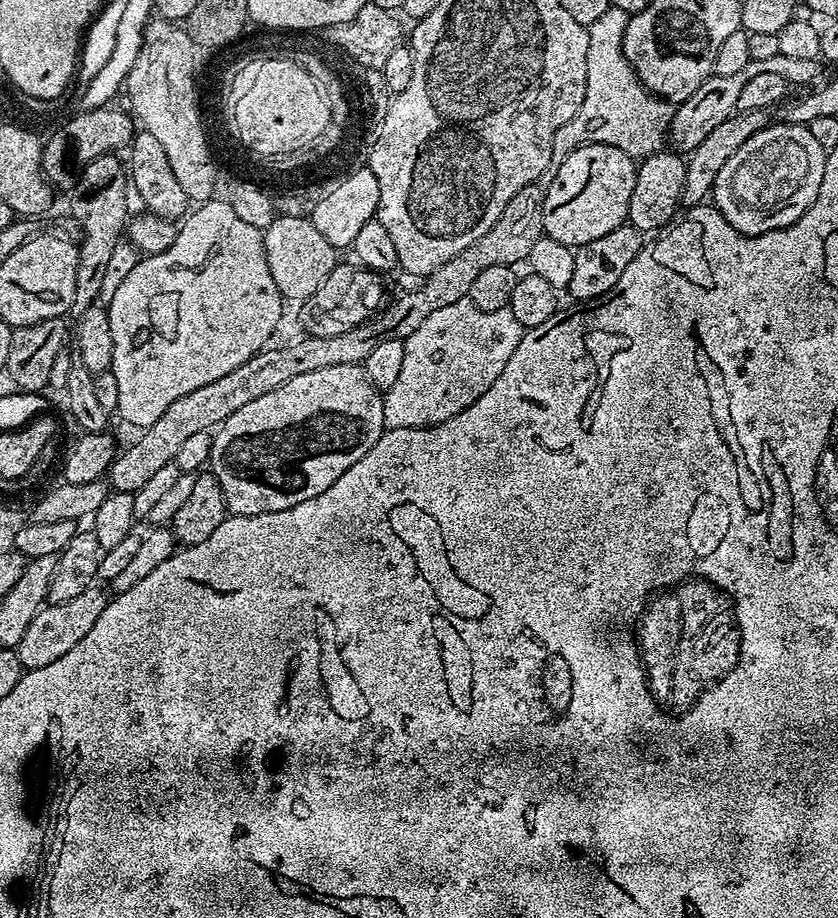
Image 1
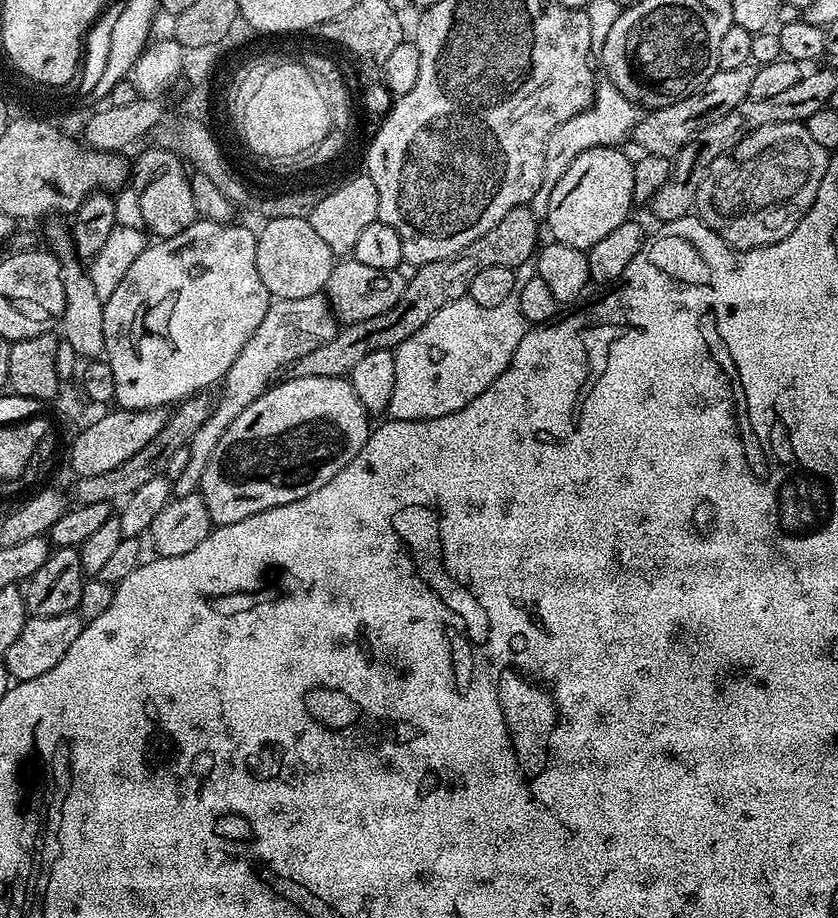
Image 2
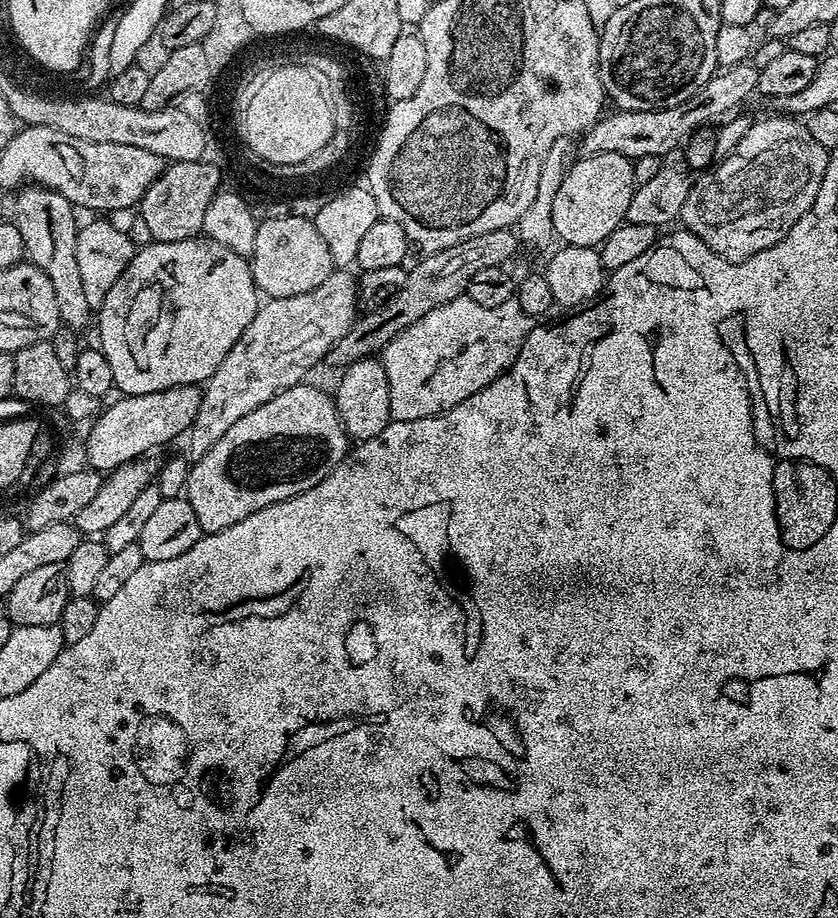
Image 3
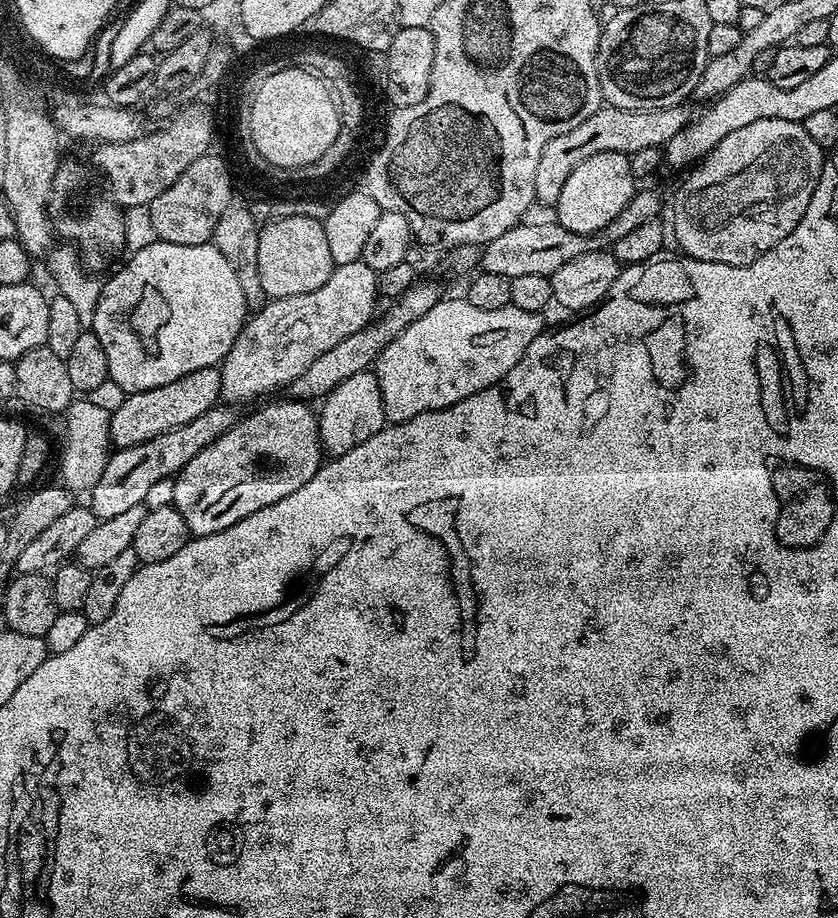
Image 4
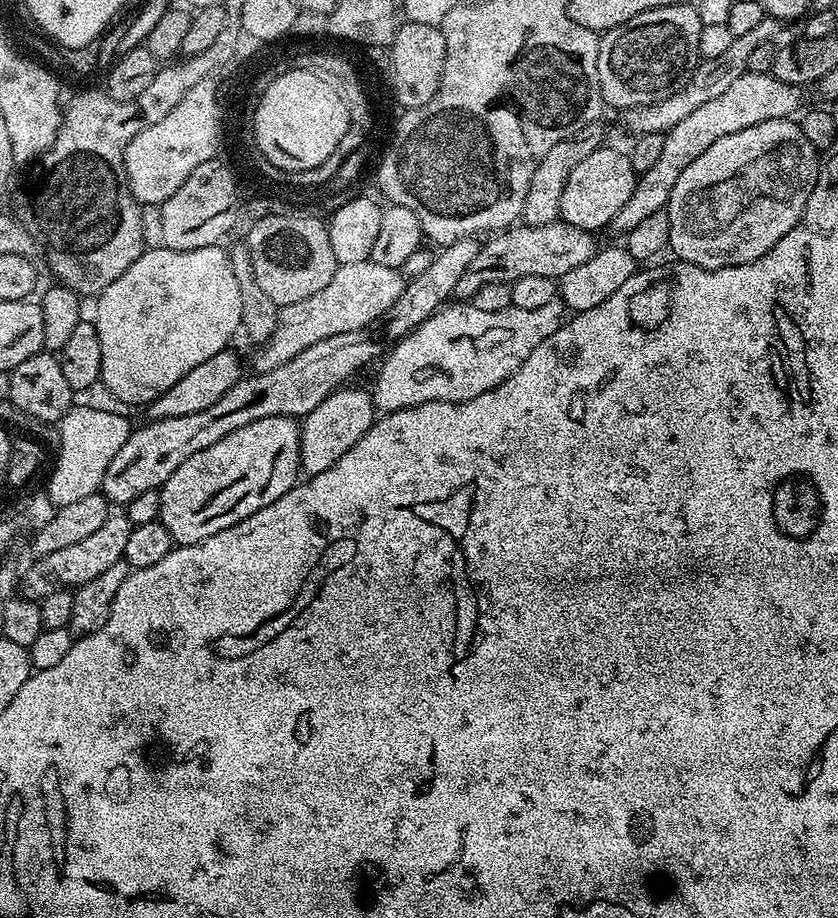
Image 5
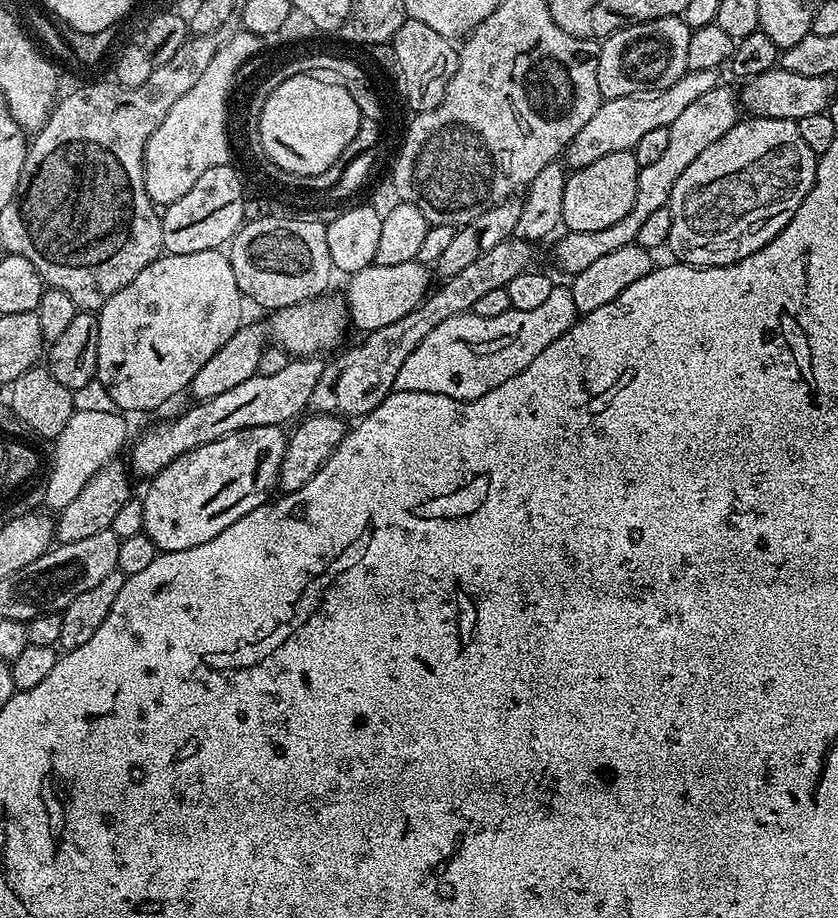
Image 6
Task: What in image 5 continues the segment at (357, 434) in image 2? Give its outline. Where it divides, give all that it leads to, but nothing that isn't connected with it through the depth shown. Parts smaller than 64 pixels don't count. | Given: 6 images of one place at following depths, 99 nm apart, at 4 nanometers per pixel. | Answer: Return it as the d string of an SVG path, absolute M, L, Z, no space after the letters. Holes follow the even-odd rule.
M290 416L258 418L258 422L250 422L250 426L242 426L242 430L226 434L226 438L218 438L214 446L198 450L198 454L186 458L186 462L166 478L158 490L160 524L170 530L177 545L202 542L202 538L210 538L210 534L218 534L218 530L226 530L242 522L242 518L250 518L250 514L262 510L262 506L270 506L270 502L282 498L282 494L296 487L300 475L299 423Z

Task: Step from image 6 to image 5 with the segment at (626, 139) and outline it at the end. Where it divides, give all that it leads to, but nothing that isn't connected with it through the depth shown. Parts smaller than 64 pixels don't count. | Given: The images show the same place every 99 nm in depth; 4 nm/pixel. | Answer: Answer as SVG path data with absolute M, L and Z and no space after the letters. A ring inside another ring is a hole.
M765 18L762 22L758 22L758 26L754 26L754 30L750 30L741 36L733 36L730 46L721 56L713 60L701 59L695 70L690 74L686 86L682 90L670 94L670 98L662 98L662 102L654 102L646 106L623 109L622 116L624 116L625 126L632 131L632 134L642 136L658 134L659 132L666 133L674 126L678 126L678 122L683 122L693 110L699 110L704 103L722 95L742 73L747 72L750 54L758 46L775 41L776 31L779 28L782 28L781 21Z

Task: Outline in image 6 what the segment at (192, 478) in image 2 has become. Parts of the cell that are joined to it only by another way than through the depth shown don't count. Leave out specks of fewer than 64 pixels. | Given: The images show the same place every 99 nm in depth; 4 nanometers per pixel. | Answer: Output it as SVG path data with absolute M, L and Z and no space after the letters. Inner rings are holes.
M419 260L402 262L399 266L382 266L372 263L370 267L364 268L361 272L351 273L348 280L348 304L346 311L353 329L357 328L360 334L367 334L374 330L382 330L382 326L390 326L390 322L398 322L398 318L406 318L410 310L414 310L427 297L430 291L428 285L429 265L421 264Z

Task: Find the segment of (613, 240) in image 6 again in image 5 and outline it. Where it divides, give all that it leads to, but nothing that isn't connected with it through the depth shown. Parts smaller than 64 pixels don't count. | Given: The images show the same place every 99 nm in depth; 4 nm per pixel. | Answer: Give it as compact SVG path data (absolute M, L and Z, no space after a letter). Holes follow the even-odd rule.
M767 72L742 73L722 95L704 103L699 110L693 110L683 122L678 122L678 126L664 133L662 155L658 162L654 162L654 166L650 166L650 170L637 175L634 194L630 202L626 202L626 206L614 214L611 231L627 234L650 214L665 211L674 190L674 182L678 182L682 170L686 170L694 158L700 157L709 146L714 146L718 138L726 138L726 134L738 134L738 130L746 130L746 126L758 126L758 122L783 122L795 117L805 107L804 92L801 85L787 84Z

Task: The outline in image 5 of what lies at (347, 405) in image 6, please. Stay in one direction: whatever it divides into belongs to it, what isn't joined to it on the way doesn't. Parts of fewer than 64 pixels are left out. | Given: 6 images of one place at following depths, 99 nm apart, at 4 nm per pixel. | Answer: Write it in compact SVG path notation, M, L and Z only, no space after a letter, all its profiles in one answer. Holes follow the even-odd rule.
M562 219L546 226L524 224L503 229L489 235L481 243L474 262L470 262L466 274L458 278L455 295L461 301L468 302L481 286L487 286L490 282L512 285L518 278L526 278L529 274L556 280L570 274L574 266L582 266L582 262L590 262L590 258L594 258L594 254L602 247L601 241L596 241L596 238L596 232L587 232Z

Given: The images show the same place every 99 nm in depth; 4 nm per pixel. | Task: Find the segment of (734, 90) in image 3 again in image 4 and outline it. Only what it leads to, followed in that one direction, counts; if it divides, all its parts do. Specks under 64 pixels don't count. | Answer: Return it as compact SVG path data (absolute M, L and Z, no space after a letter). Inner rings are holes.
M675 104L672 108L659 108L658 110L626 110L601 106L597 112L590 114L586 122L574 126L574 130L566 130L566 134L558 134L551 142L542 146L542 154L538 158L538 170L534 173L535 203L555 206L558 194L562 194L562 186L566 186L566 178L574 174L581 162L586 158L594 158L594 154L603 152L623 152L631 154L647 148L663 149L664 145L686 126L690 119L684 104Z

